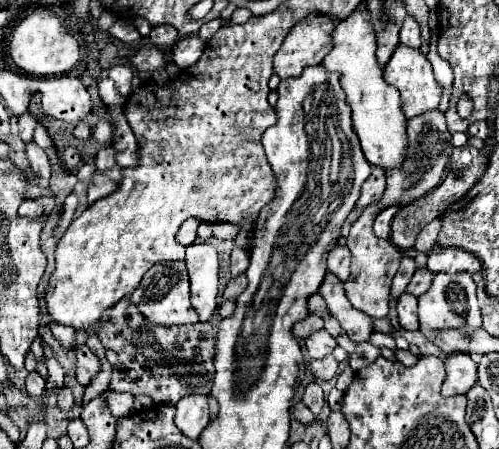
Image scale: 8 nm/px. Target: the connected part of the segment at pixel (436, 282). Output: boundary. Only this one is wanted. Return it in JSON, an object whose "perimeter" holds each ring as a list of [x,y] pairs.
{"perimeter":[[[435,273],[431,289],[419,297],[419,331],[429,341],[435,341],[435,331],[443,329],[465,329],[465,333],[481,329],[481,309],[475,297],[475,283],[471,275]]]}

